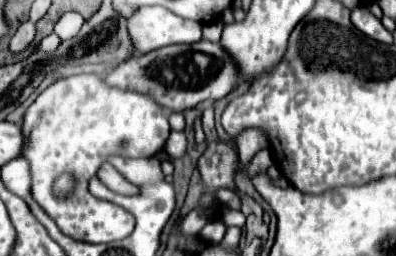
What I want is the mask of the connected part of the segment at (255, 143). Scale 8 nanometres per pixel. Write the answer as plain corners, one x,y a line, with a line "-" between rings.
248,128
238,134
237,145
239,154
239,160
241,160
241,176
243,178
249,178
249,172
247,172
247,164
249,160
255,156
255,154
263,148
269,146
269,140
264,130
260,128

